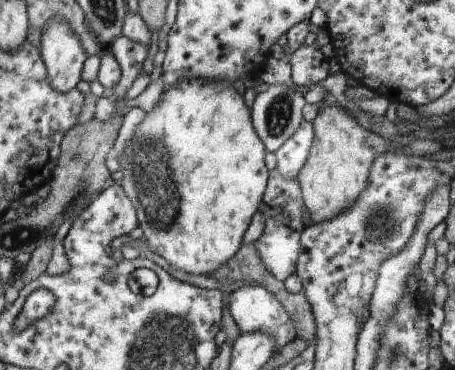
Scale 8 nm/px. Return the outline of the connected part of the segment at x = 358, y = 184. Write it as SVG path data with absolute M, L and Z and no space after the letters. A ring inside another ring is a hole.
M320 103L322 111L311 121L316 132L314 143L305 166L297 176L313 225L334 219L355 202L369 184L370 170L378 157L373 142L369 140L378 134L363 128L339 106Z

